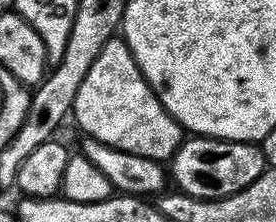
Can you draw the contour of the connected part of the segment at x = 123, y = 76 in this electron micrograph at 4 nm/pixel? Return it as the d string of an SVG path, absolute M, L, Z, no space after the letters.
M119 35L111 37L109 43L101 47L101 55L93 59L93 67L89 67L89 75L85 75L80 89L77 90L73 121L74 117L87 137L96 137L98 141L109 147L117 147L121 151L129 151L133 155L141 155L145 159L153 159L160 163L170 162L185 140L185 130L169 115L169 111L165 111L165 107L151 90L151 84L143 78L143 72L137 67L127 42Z

